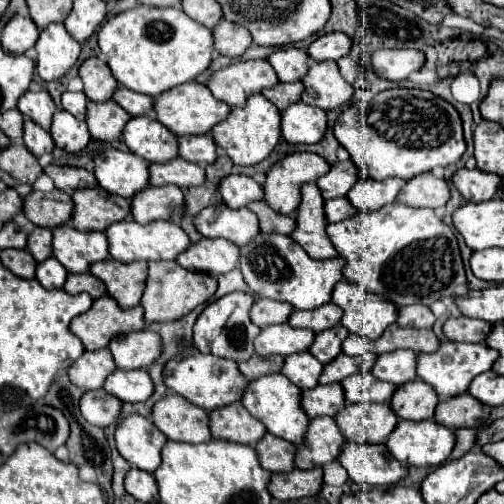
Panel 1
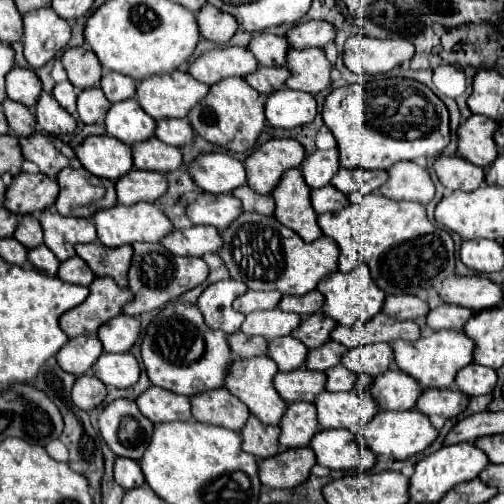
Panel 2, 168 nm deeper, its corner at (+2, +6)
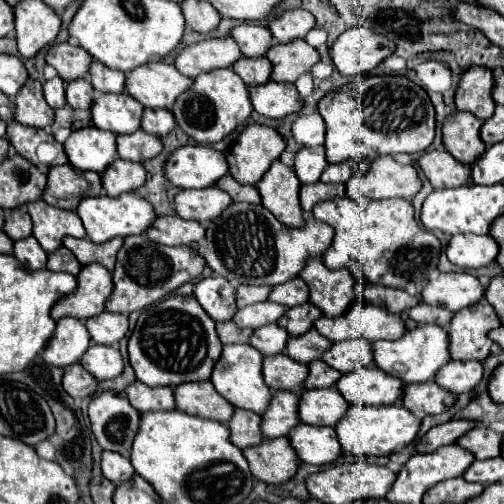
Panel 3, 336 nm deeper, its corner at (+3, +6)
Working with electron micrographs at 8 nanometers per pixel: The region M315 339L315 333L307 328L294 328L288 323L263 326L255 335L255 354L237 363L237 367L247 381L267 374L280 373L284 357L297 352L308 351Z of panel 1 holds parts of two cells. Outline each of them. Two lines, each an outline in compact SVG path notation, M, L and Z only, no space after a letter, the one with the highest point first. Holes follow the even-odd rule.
M288 323L263 326L255 335L253 345L259 356L279 354L289 357L290 354L308 351L315 339L315 333L307 328L294 328Z
M253 354L249 360L237 363L237 367L247 381L255 380L267 374L280 373L283 369L284 357L279 354L259 356Z

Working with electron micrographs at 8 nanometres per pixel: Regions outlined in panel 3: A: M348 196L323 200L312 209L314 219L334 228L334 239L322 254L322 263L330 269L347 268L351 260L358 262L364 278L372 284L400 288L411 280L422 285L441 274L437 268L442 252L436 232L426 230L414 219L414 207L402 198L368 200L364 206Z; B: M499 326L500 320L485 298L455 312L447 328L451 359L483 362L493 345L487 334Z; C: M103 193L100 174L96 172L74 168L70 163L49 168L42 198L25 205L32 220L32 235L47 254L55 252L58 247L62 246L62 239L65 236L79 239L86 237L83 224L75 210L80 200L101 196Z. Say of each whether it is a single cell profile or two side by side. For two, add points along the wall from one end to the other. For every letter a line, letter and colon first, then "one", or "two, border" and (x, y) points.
A: one
B: one
C: two, border (41, 199), (49, 205), (74, 211)

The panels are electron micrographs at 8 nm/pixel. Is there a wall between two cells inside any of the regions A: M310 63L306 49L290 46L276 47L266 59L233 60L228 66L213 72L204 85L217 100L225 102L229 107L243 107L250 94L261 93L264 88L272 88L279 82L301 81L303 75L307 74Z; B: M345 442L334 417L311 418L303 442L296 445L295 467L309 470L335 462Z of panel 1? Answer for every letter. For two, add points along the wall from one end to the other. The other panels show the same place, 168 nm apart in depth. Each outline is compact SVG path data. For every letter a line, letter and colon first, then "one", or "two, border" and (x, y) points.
A: two, border (266, 59), (273, 70), (279, 81)
B: one

